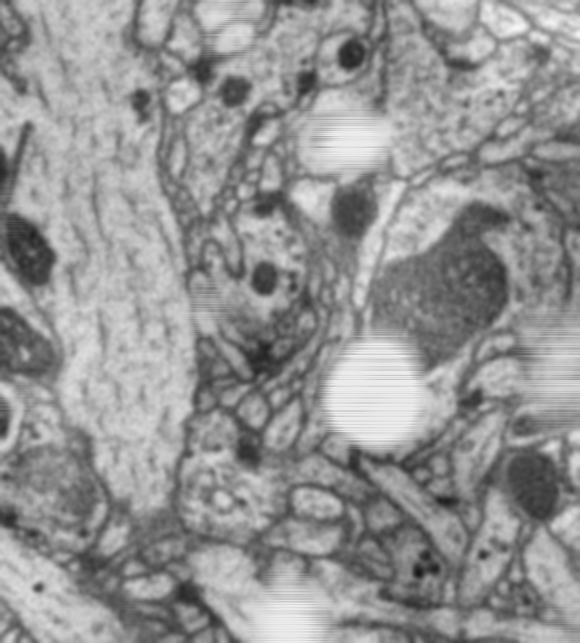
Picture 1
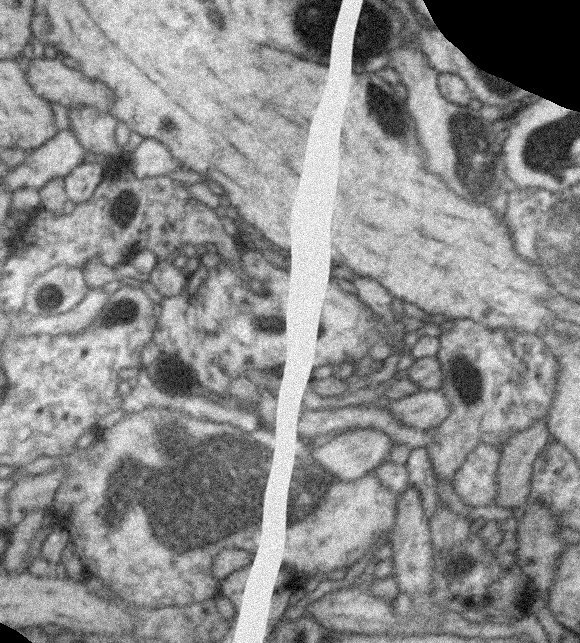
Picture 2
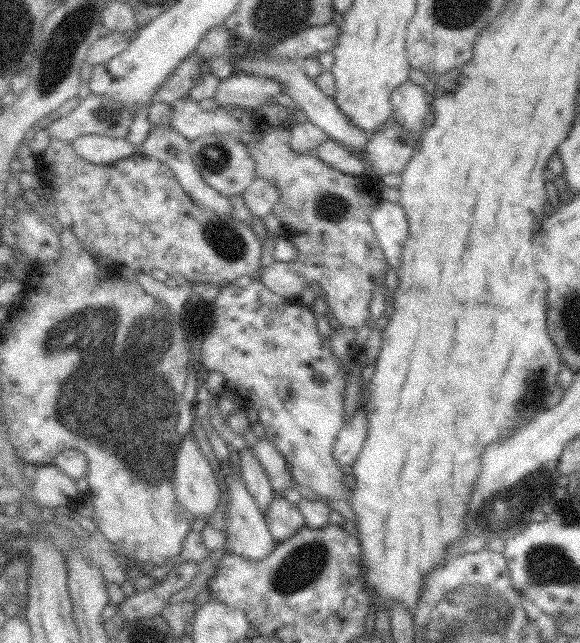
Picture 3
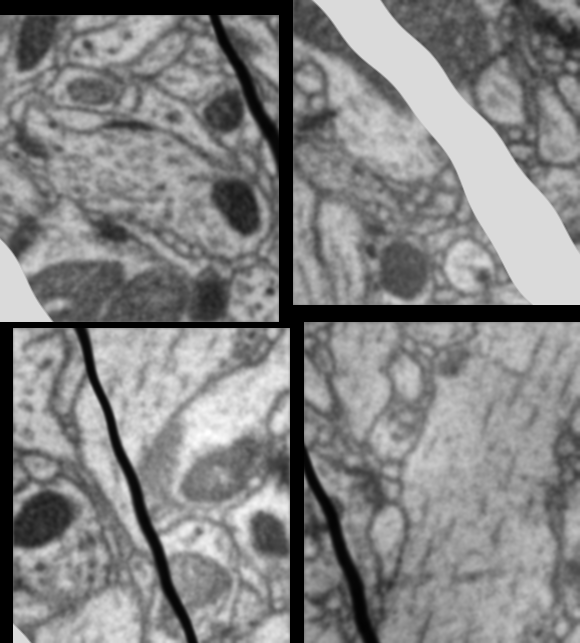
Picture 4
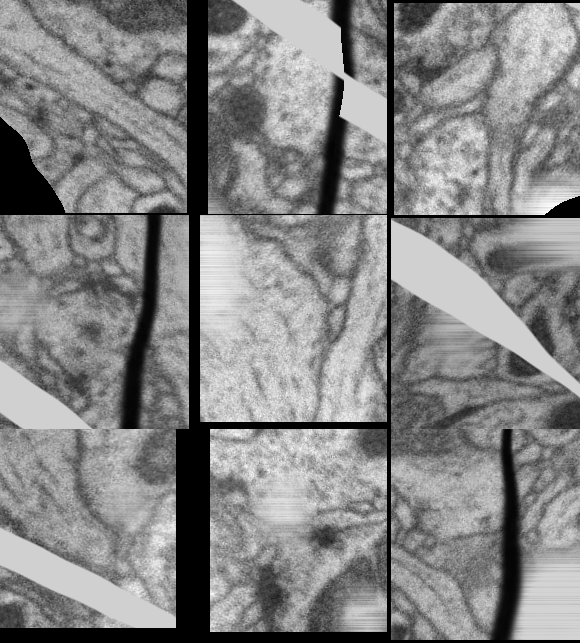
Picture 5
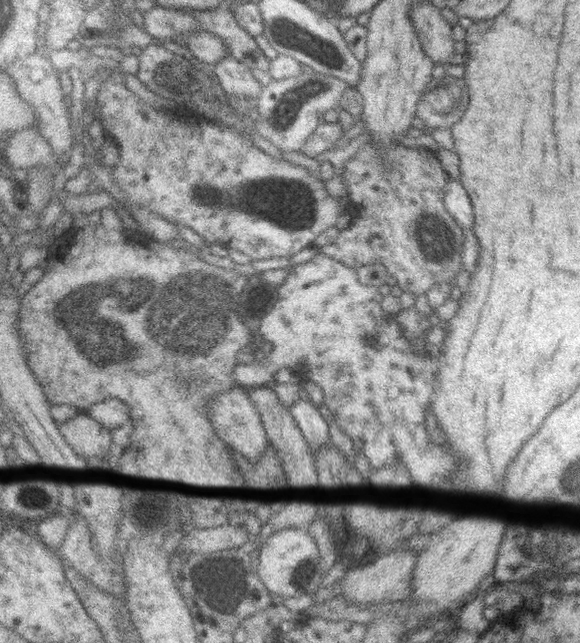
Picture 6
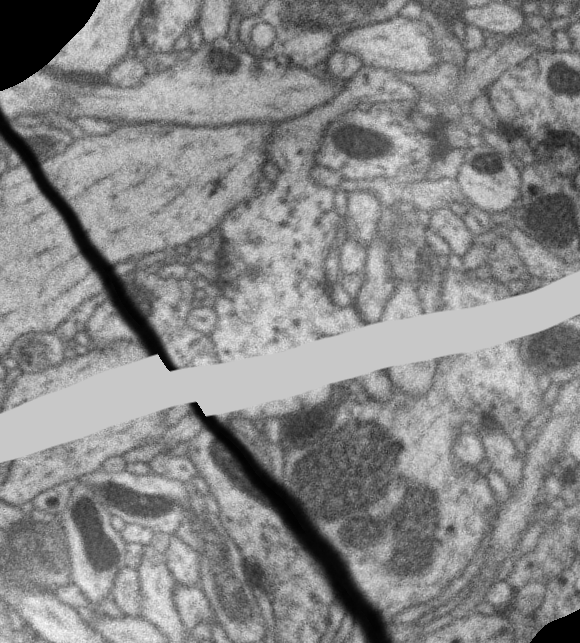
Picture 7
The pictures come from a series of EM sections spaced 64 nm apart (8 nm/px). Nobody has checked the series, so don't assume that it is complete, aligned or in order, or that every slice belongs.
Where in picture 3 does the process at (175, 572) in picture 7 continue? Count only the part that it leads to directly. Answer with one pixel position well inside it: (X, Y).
(327, 209)

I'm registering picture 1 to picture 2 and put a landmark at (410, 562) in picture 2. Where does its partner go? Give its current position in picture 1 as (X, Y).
(406, 493)

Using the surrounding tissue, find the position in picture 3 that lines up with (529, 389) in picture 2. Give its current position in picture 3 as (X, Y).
(312, 637)

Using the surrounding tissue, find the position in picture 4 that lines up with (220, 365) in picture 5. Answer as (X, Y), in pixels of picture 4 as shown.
(419, 628)

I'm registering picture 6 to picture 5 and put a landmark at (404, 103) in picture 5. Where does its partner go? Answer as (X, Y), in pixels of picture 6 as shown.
(310, 582)

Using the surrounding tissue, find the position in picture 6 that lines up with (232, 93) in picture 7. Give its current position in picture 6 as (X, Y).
(547, 466)

